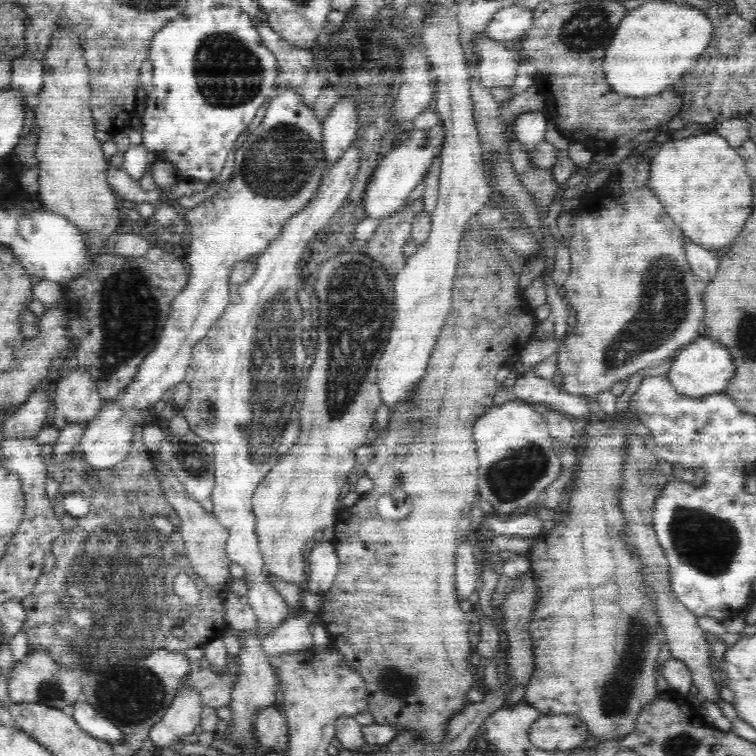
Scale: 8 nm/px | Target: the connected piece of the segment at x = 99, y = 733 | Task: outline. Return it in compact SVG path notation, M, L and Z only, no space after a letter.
M84 700L74 703L68 710L78 726L94 738L121 744L125 739L122 731L112 721L100 716L96 709Z

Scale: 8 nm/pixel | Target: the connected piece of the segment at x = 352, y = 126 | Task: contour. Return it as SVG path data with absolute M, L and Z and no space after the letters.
M340 97L330 116L322 121L321 143L326 154L326 169L332 169L351 148L358 129L357 110L351 97Z

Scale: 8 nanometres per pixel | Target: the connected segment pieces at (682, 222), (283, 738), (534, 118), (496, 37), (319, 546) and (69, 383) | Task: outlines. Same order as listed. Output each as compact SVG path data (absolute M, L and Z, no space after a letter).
M696 130L676 134L673 140L656 149L651 160L647 186L658 197L685 236L705 249L715 252L719 248L730 247L750 218L754 199L752 190L755 181L747 173L744 160L737 154L737 150L714 131L703 133Z
M272 707L257 710L254 737L267 752L285 754L289 745L289 726L286 715Z
M538 110L520 113L512 124L514 138L524 144L528 154L537 150L538 144L544 142L548 119L544 112Z
M506 6L487 24L486 37L496 43L516 46L520 37L534 24L534 12L521 6Z
M330 542L313 544L307 565L310 578L307 579L304 591L314 594L322 594L323 591L327 591L336 581L336 572L340 570L339 565L336 548Z
M65 371L56 386L53 424L61 429L70 423L90 422L103 407L96 383L86 371Z

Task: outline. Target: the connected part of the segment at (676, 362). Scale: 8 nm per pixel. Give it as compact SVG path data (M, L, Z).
M702 335L678 350L666 377L682 396L702 397L723 392L735 373L733 356L729 352L723 344Z

